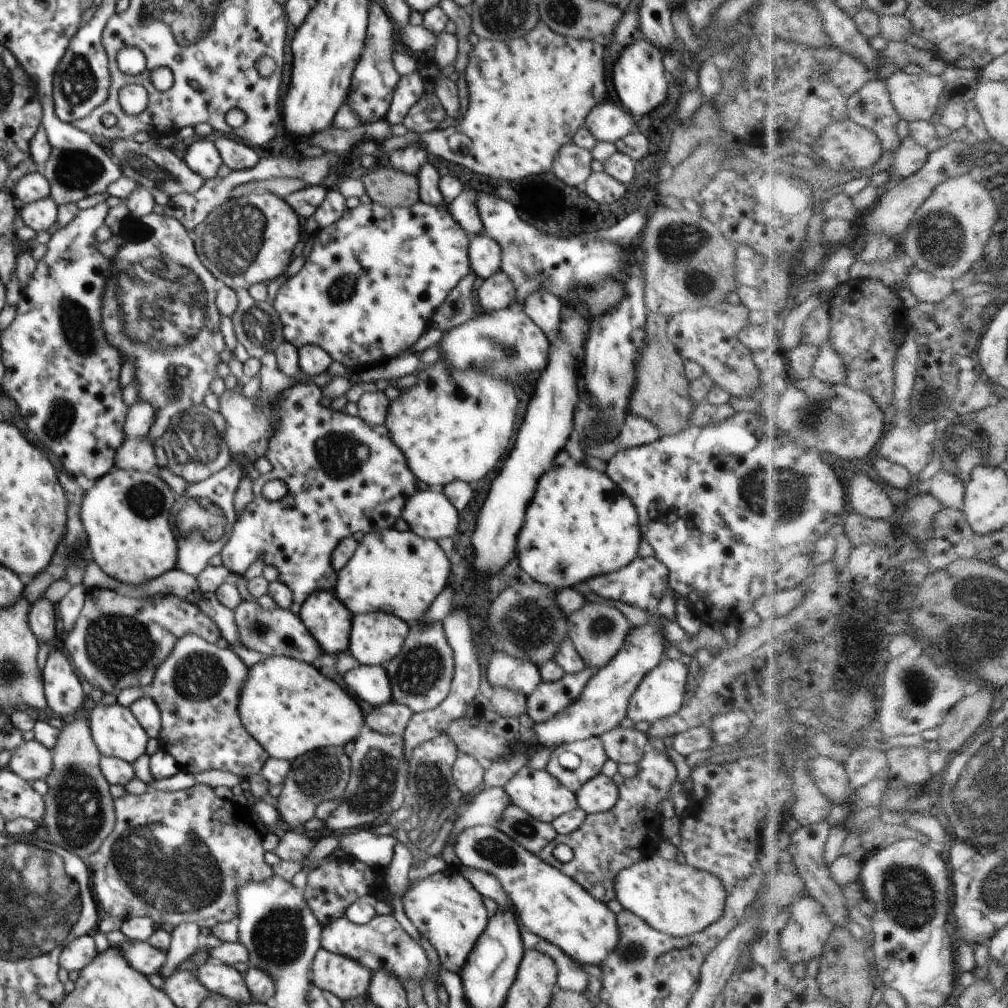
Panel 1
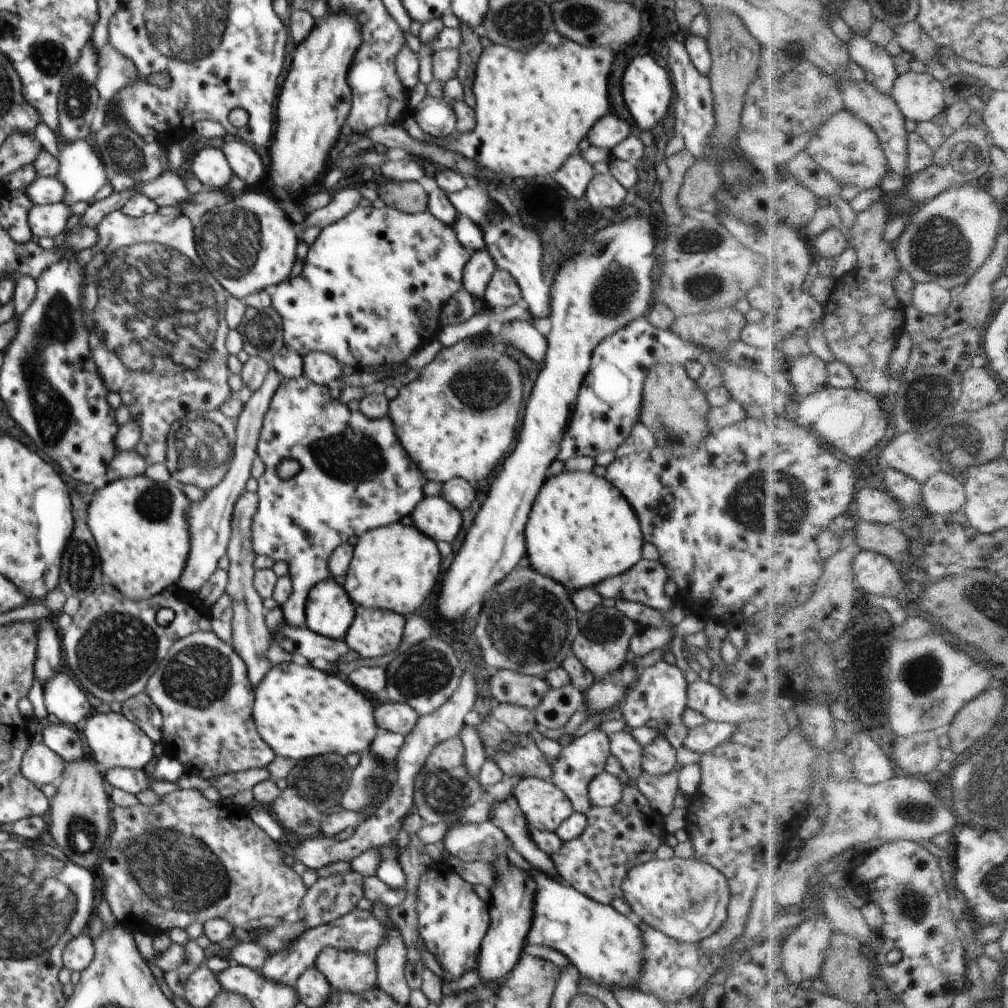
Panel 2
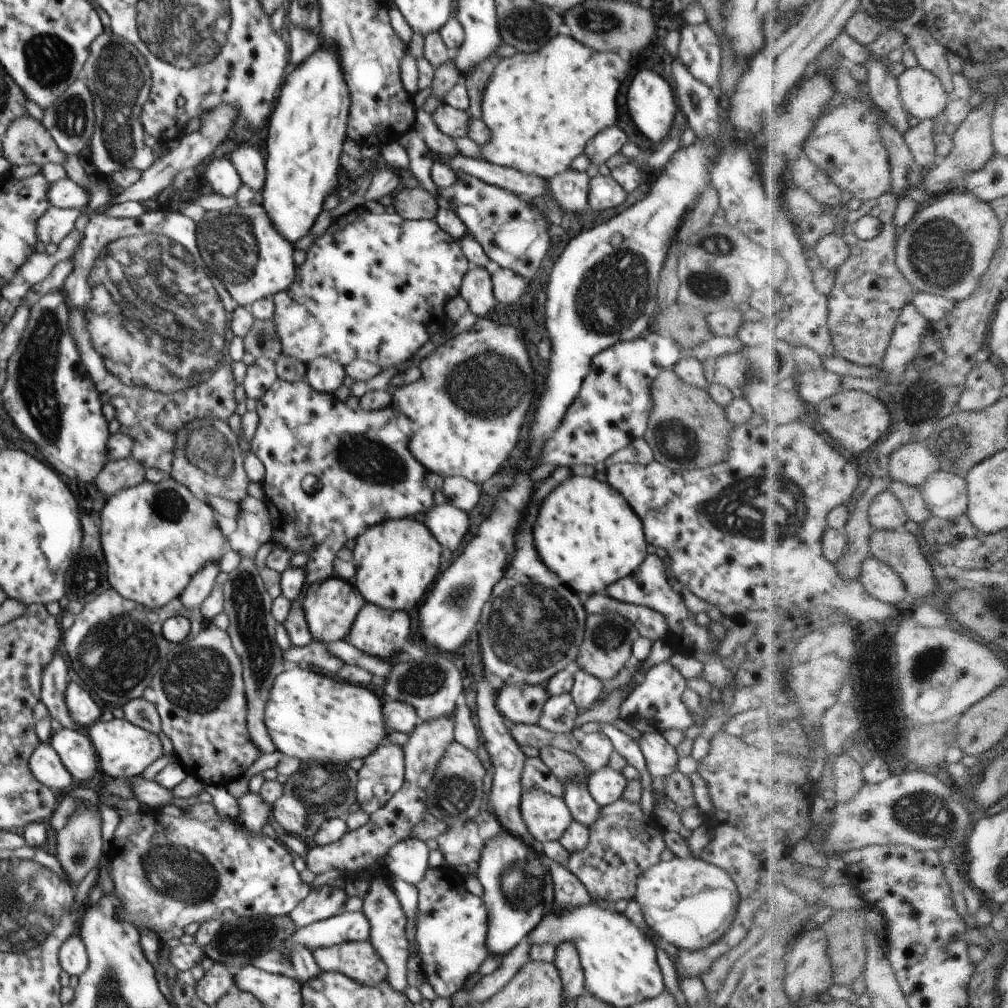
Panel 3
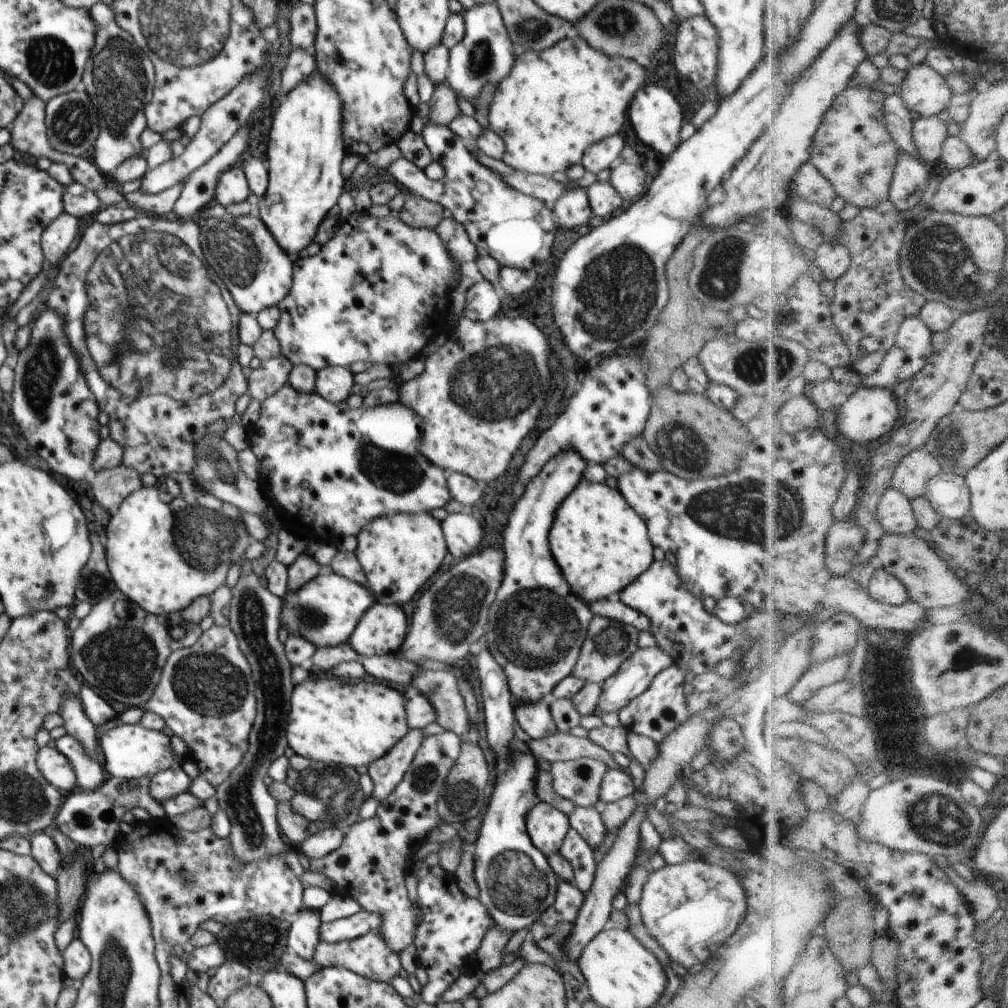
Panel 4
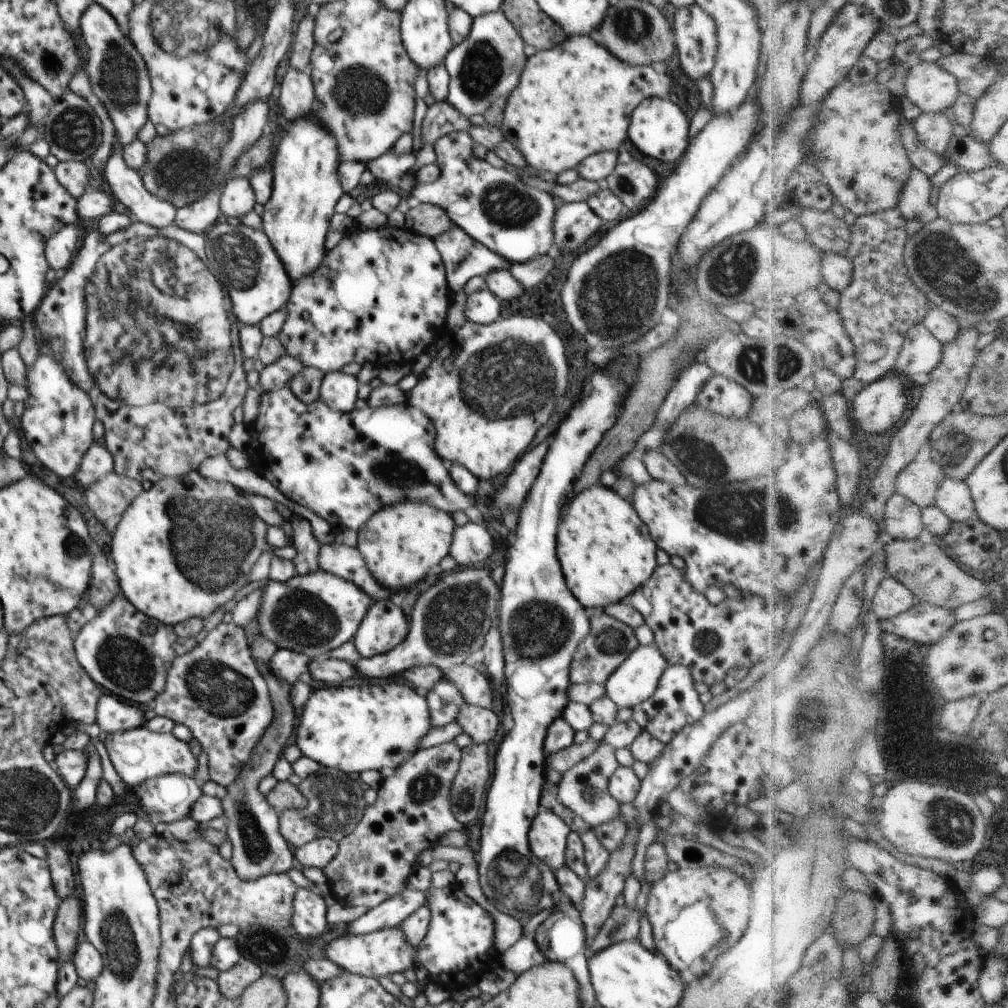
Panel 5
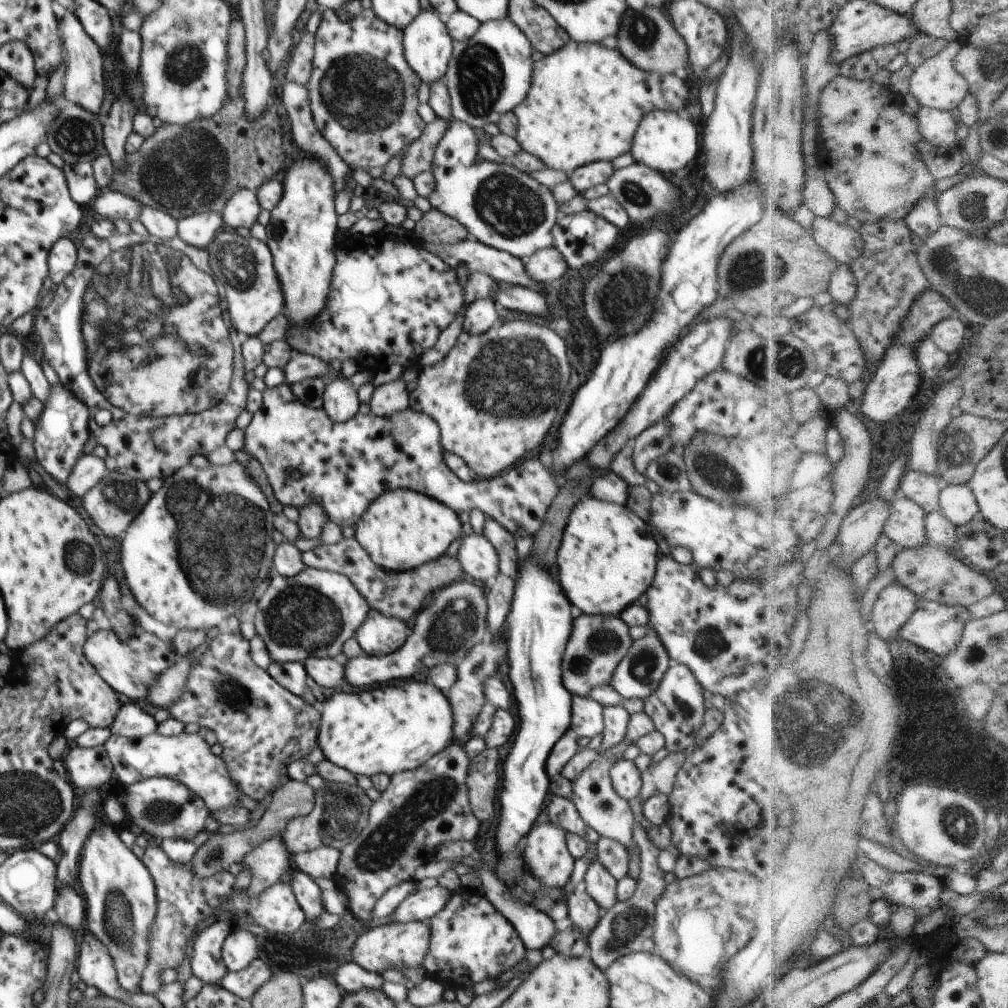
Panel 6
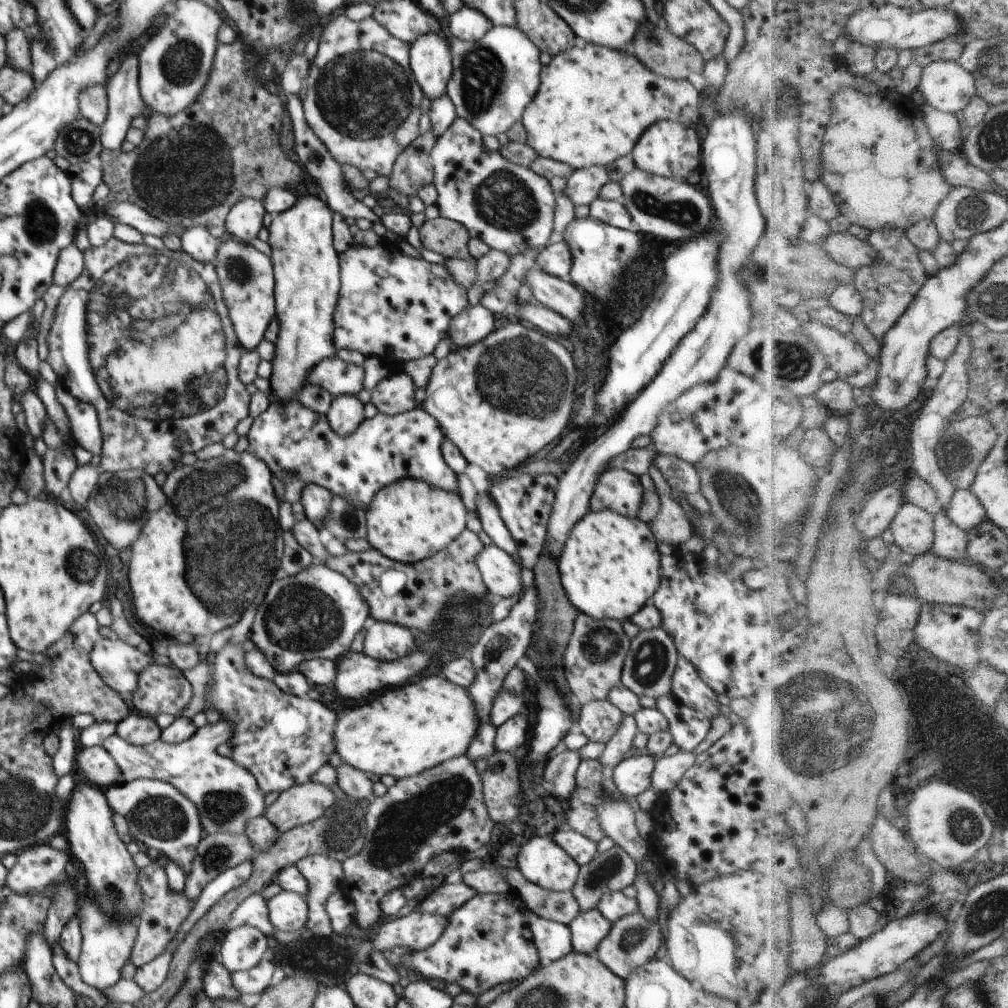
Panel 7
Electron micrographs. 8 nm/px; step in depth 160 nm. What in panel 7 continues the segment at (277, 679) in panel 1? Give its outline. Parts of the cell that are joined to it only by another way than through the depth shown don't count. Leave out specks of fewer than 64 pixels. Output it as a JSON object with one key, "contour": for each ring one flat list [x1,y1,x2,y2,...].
{"contour":[[428,676,412,684,391,688,384,694,380,693,370,704,348,708,339,714,334,731,335,751,344,763,364,771,370,777,390,774,398,781,464,756,476,736,479,724,476,705,466,687,454,684,444,676]]}

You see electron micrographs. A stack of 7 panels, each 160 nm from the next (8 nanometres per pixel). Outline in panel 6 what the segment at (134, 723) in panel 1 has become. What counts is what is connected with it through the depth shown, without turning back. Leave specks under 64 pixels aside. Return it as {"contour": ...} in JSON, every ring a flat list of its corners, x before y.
{"contour":[[156,732,137,739,110,735,103,745,113,764,115,776,126,787,142,779,166,777,176,779,200,797,210,813,230,807,242,807,243,792,233,783,224,759,210,751,211,746,199,733,184,732,169,737]]}

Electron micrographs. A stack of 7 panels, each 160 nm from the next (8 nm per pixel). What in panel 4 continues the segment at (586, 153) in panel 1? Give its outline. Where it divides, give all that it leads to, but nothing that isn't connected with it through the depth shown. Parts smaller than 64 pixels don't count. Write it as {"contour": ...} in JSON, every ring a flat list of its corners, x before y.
{"contour":[[580,186,566,191,556,201,552,211,559,225,558,228,564,231,576,228,576,226,584,226,594,219,586,188]]}

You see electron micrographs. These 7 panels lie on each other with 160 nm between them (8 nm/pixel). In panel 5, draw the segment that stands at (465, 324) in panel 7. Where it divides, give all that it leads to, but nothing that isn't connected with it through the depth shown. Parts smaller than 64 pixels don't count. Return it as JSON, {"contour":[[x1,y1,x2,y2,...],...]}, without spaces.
{"contour":[[488,288,467,296,465,304,465,319,467,321,487,325,500,318,502,306,500,301]]}

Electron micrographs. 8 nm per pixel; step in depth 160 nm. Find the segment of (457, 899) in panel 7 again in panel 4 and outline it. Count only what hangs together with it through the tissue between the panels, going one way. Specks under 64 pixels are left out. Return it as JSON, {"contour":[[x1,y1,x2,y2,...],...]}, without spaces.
{"contour":[[361,909,352,916,334,922,322,922,319,935,322,941,336,944,364,936,369,932,378,933,382,922,382,915,379,915,379,912]]}

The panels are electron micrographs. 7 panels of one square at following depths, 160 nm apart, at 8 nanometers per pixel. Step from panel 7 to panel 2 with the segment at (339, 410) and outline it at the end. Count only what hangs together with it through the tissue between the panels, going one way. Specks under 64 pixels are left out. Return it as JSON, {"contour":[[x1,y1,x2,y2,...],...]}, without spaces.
{"contour":[[309,352,303,356,303,375,314,384,331,387,343,375,342,365,325,352]]}

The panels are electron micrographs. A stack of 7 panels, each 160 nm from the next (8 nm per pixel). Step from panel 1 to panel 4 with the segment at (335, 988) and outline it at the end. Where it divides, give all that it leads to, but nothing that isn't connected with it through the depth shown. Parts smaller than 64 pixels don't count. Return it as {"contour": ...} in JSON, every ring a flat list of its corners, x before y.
{"contour":[[369,932,364,936,336,944,320,940,316,945,313,960,320,968,344,967,370,980,390,983,400,972,399,954,388,946,380,932]]}

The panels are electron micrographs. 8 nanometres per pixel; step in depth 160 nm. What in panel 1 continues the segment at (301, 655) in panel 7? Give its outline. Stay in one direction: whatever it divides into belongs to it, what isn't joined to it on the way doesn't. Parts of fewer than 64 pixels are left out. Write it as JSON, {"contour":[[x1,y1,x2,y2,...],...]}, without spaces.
{"contour":[[334,590,313,592,298,615,319,642,323,654,348,650,353,614,340,602]]}

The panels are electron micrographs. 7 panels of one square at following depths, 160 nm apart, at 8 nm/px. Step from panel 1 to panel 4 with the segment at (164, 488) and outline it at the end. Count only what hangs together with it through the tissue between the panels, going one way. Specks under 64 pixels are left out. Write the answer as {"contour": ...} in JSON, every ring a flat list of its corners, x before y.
{"contour":[[196,481,192,484,200,494,200,506,196,508,188,506,180,512,172,512,170,506,160,500,158,488,142,487,111,511,105,547,111,577,116,588,132,603,155,615,180,613,198,597,209,597,216,588,225,584,230,566,243,560,243,554,253,539,243,523,239,508,221,501]]}

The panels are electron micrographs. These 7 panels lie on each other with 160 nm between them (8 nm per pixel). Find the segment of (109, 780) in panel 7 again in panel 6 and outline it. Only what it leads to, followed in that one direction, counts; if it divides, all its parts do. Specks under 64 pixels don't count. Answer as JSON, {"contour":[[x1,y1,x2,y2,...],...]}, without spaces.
{"contour":[[104,745,77,747,70,750,64,761,68,781,86,790,99,789,110,782,113,764]]}

